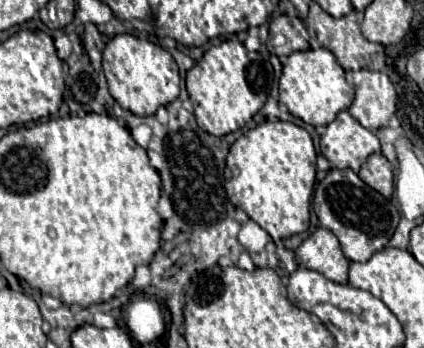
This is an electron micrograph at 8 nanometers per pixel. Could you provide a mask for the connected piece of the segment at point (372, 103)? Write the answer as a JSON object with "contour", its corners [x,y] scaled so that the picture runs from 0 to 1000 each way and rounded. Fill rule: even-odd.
{"contour":[[[847,201],[818,207],[818,230],[837,247],[837,287],[823,328],[875,379],[913,368],[917,339],[932,328],[936,293],[936,264],[917,218],[903,207]]]}

